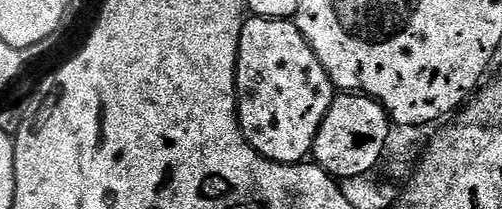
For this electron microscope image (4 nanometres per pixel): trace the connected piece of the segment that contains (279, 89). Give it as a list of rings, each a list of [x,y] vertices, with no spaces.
[[[249,17],[240,33],[236,57],[236,113],[240,115],[240,130],[246,140],[271,162],[300,164],[312,154],[318,128],[334,97],[334,87],[328,69],[320,62],[320,54],[312,51],[297,23],[283,18]]]

